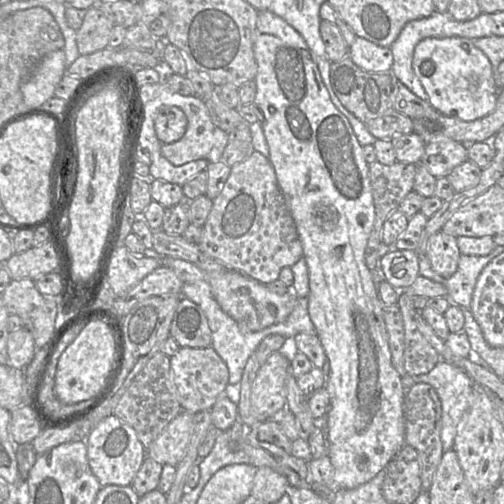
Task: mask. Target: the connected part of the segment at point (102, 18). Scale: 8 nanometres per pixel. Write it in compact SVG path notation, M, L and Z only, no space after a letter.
M97 6L88 8L81 27L76 31L80 55L91 54L108 47L114 26L114 22L103 10Z

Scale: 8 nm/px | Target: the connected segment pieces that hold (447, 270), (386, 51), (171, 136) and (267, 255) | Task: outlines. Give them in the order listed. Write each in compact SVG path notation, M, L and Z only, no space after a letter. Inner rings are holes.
M442 230L435 233L428 240L426 256L436 273L445 278L452 276L458 268L461 256L457 238Z
M359 36L349 45L348 56L367 72L390 72L393 65L390 47L380 46Z
M177 106L160 107L154 119L157 138L162 144L171 144L180 140L187 130L187 116Z
M254 150L245 160L231 167L222 191L212 202L197 245L204 254L221 263L226 269L239 271L260 283L270 284L278 280L283 268L291 268L303 258L301 239L278 185L274 167L262 153Z

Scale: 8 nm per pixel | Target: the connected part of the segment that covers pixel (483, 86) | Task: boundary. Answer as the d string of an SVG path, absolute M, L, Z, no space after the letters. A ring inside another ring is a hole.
M451 36L421 40L414 49L412 68L428 94L428 102L447 116L471 121L495 109L498 90L492 64L469 38Z

